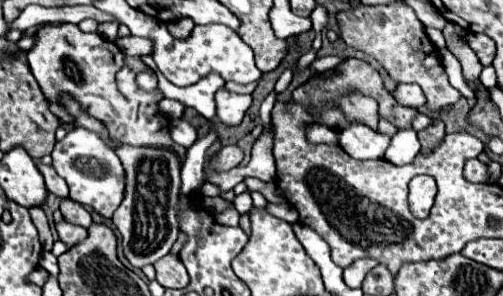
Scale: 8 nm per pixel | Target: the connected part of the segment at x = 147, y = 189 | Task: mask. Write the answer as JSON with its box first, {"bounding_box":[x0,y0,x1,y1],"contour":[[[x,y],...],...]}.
{"bounding_box":[113,146,181,268],"contour":[[[115,146],[119,154],[125,174],[127,188],[121,206],[113,214],[113,224],[121,232],[121,246],[125,258],[133,268],[143,268],[147,264],[155,264],[163,256],[167,256],[179,236],[179,226],[175,218],[175,206],[181,186],[179,176],[179,158],[169,150],[159,148],[131,148],[131,146]]]}

